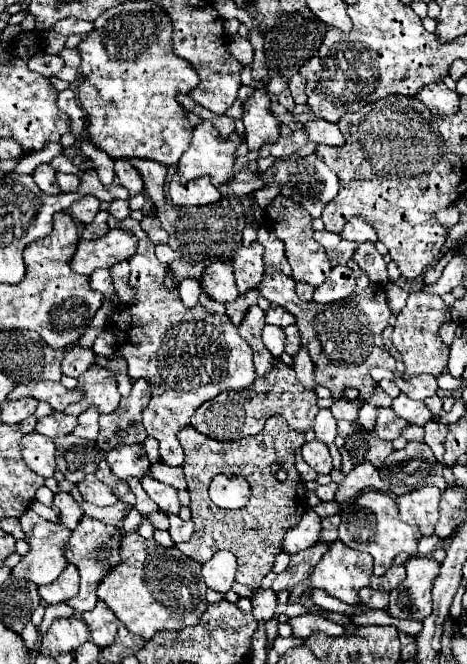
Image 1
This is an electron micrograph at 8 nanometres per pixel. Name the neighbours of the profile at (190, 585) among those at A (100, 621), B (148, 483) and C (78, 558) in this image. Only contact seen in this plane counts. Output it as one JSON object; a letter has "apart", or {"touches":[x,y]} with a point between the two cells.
{"A":{"touches":[111,610]},"B":"apart","C":{"touches":[111,569]}}

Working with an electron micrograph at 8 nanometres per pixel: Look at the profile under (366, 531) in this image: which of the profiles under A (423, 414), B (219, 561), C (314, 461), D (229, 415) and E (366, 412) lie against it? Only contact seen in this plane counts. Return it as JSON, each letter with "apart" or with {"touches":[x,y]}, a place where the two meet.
{"A":"apart","B":"apart","C":"apart","D":"apart","E":"apart"}

